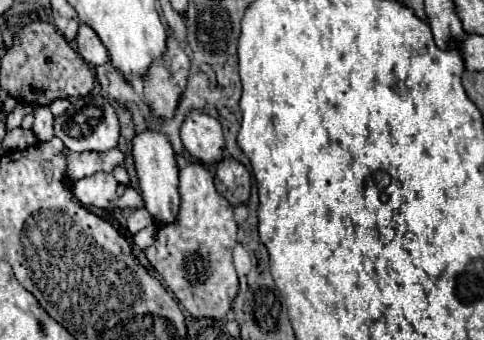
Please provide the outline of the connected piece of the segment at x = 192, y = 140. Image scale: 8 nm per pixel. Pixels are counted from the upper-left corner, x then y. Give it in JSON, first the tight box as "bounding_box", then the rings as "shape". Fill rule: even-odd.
{"bounding_box":[180,109,224,165],"shape":[[[192,109],[192,113],[186,115],[180,127],[180,137],[184,149],[200,163],[214,165],[224,157],[222,127],[208,113],[200,113],[198,109]]]}

